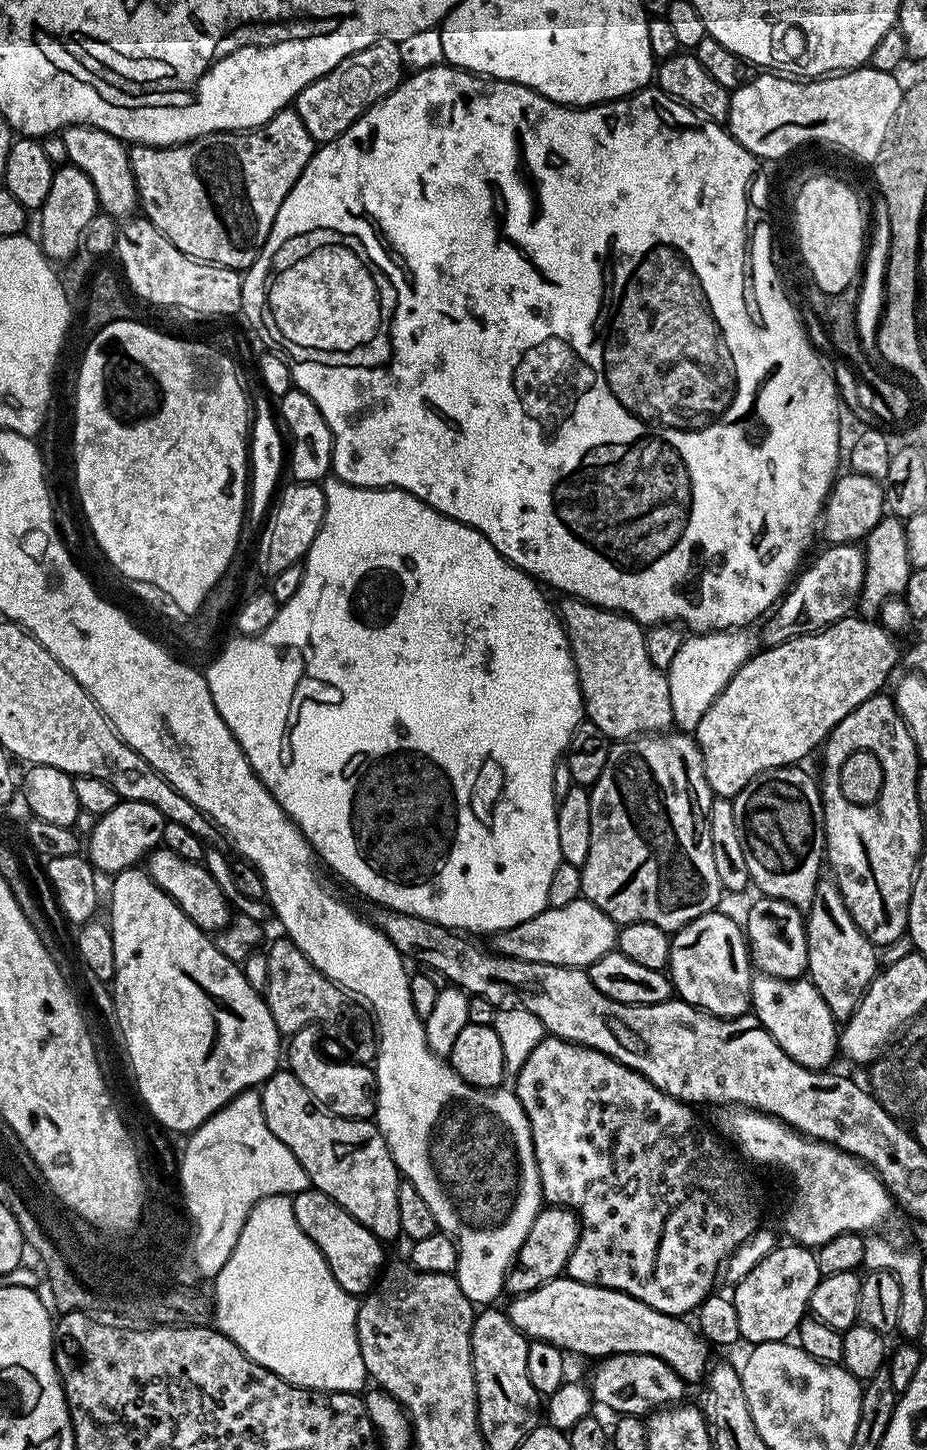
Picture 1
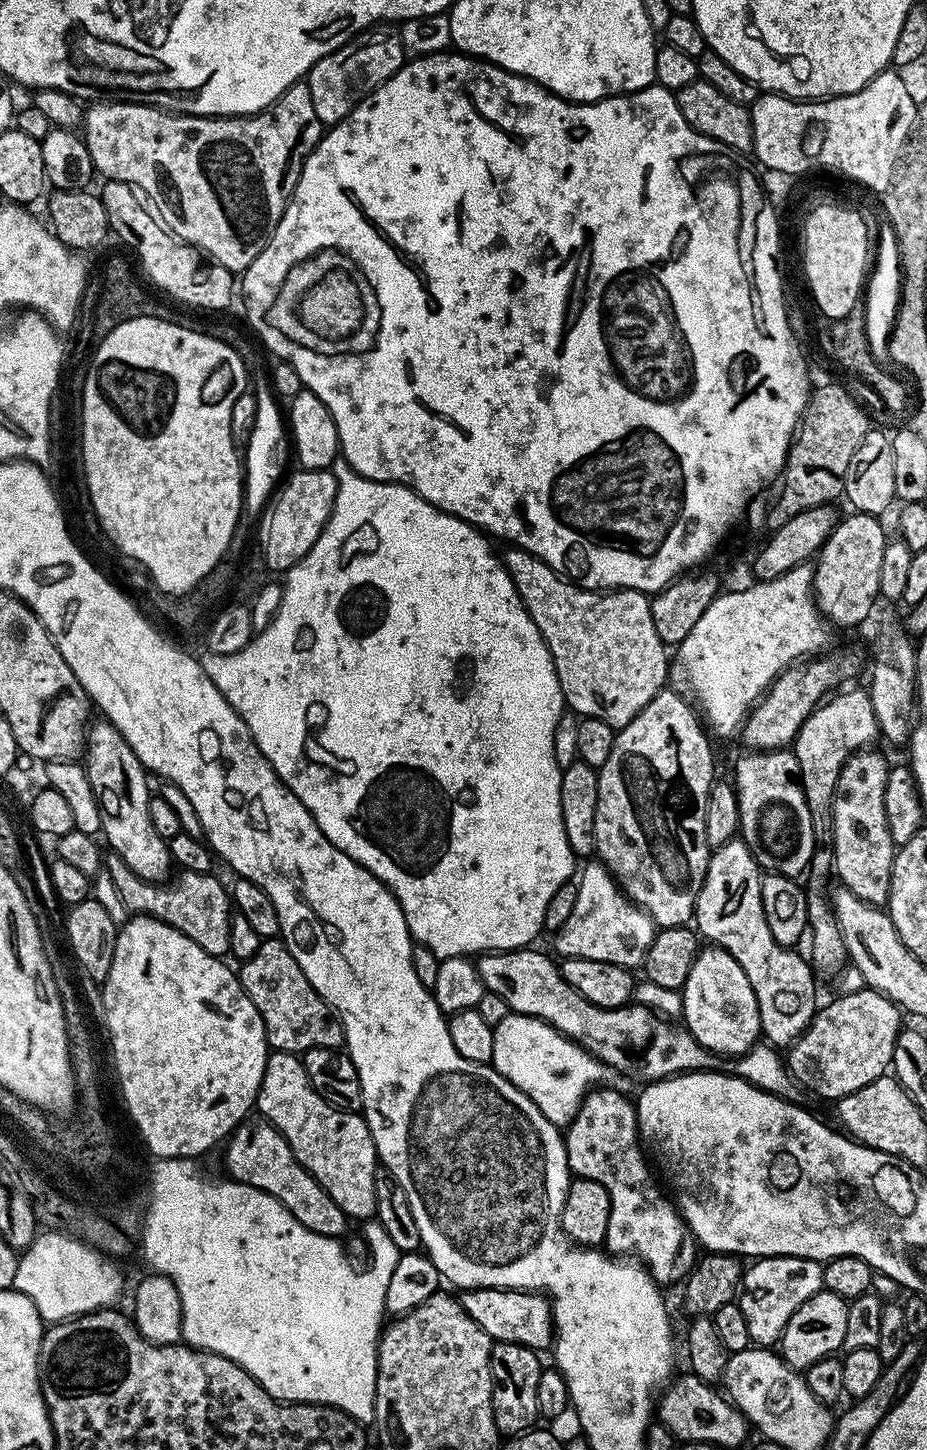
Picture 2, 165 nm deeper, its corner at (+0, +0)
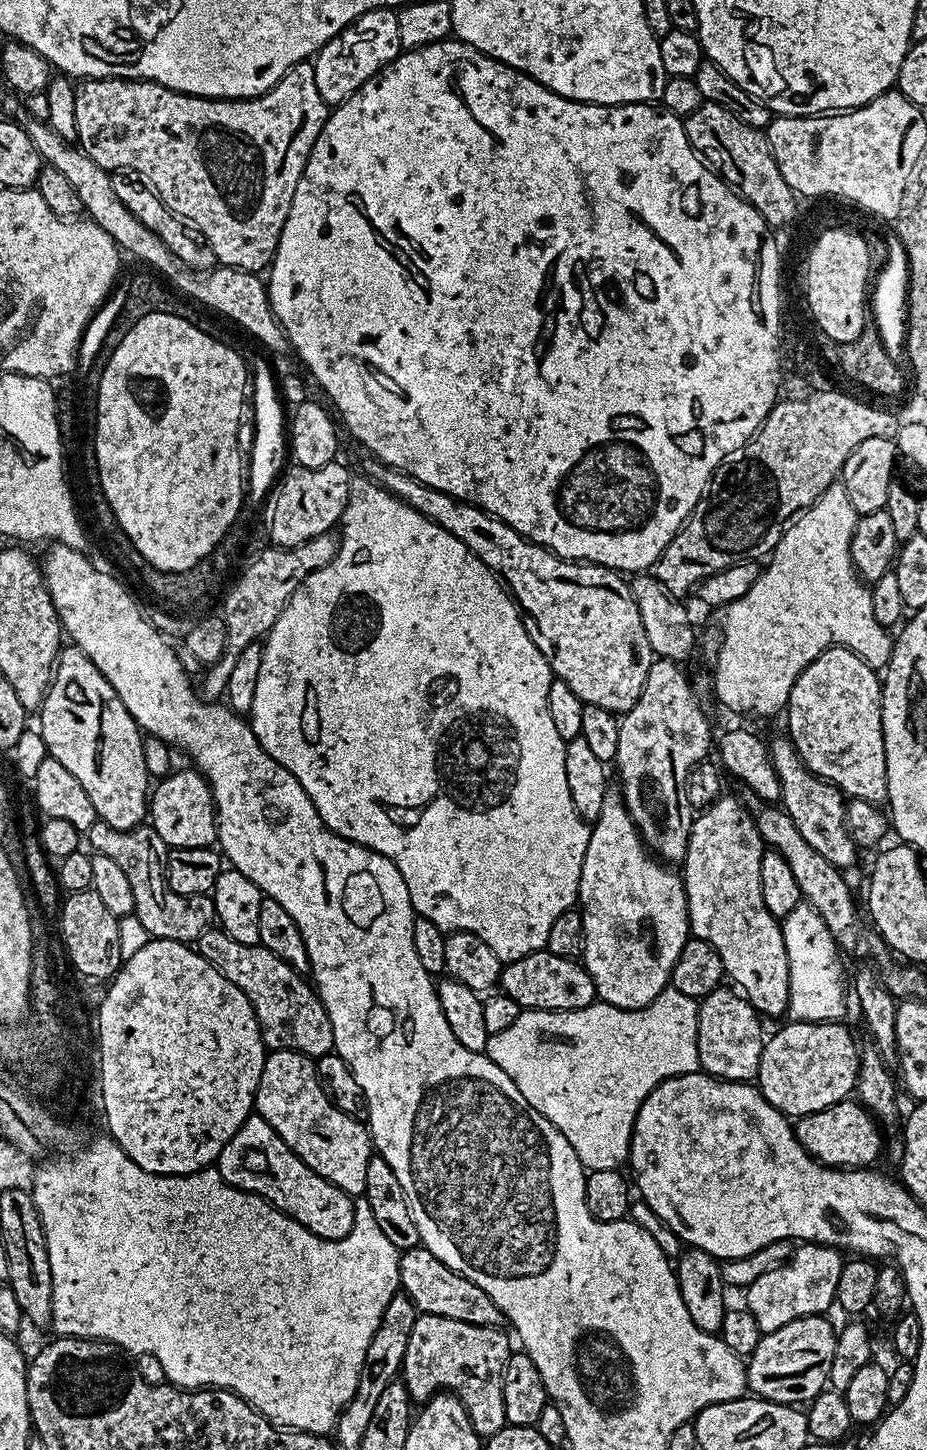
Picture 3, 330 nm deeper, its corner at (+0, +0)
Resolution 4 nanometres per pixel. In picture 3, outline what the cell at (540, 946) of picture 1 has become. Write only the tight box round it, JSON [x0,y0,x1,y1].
[578,790,690,1009]

